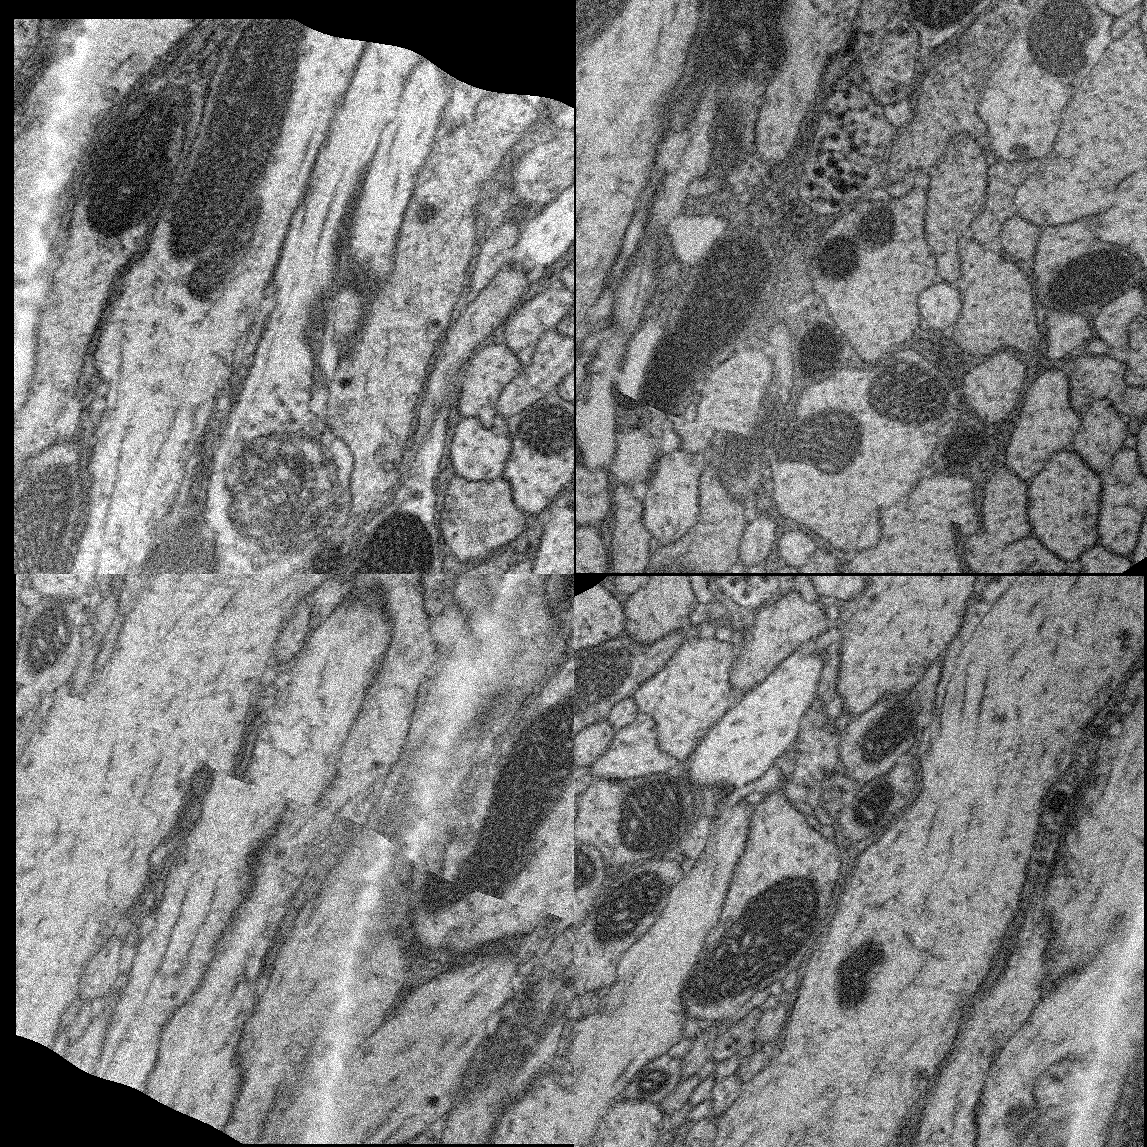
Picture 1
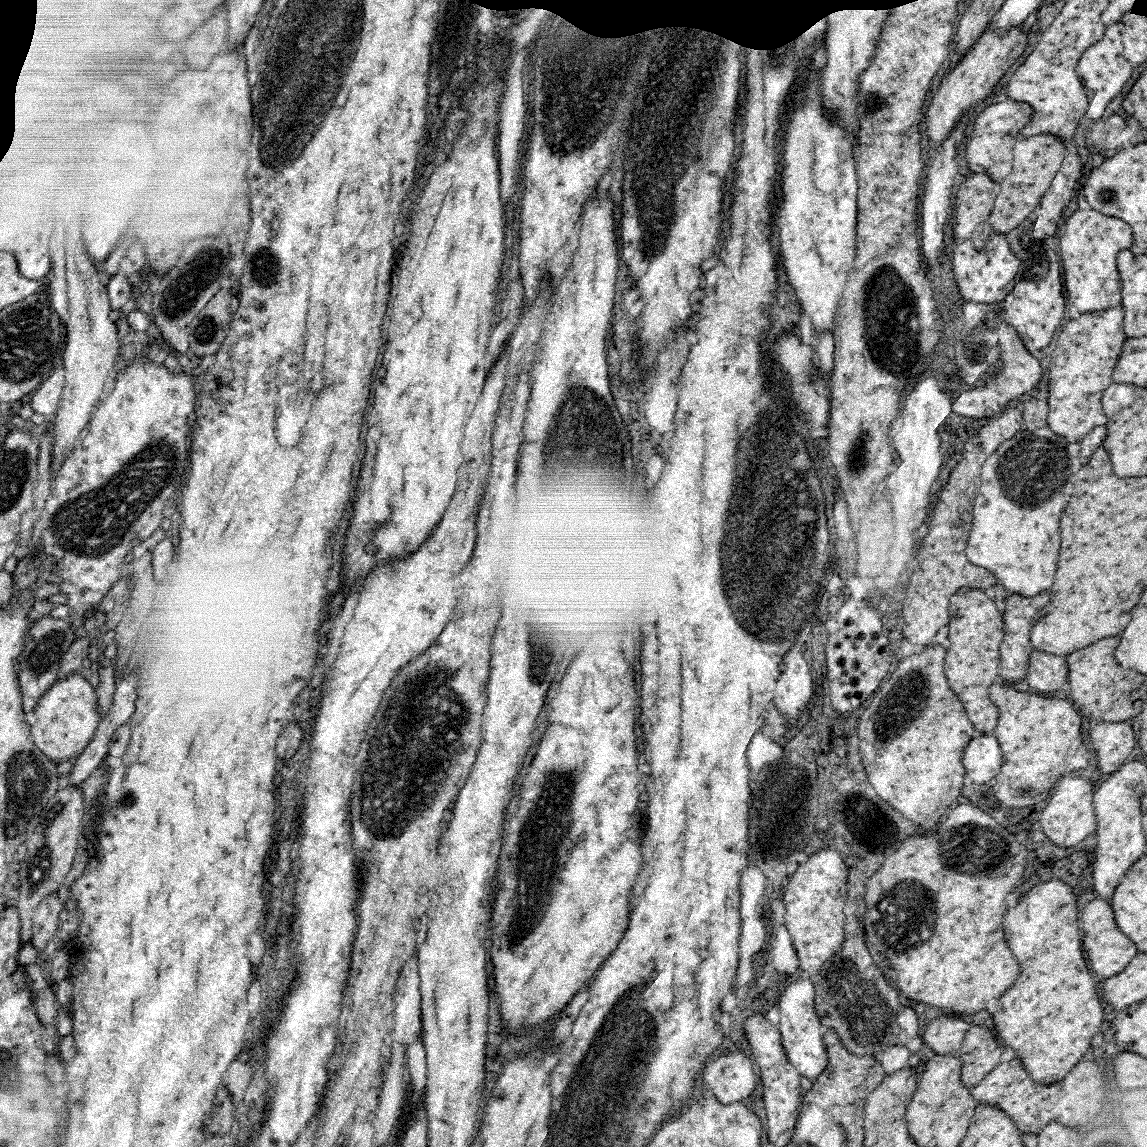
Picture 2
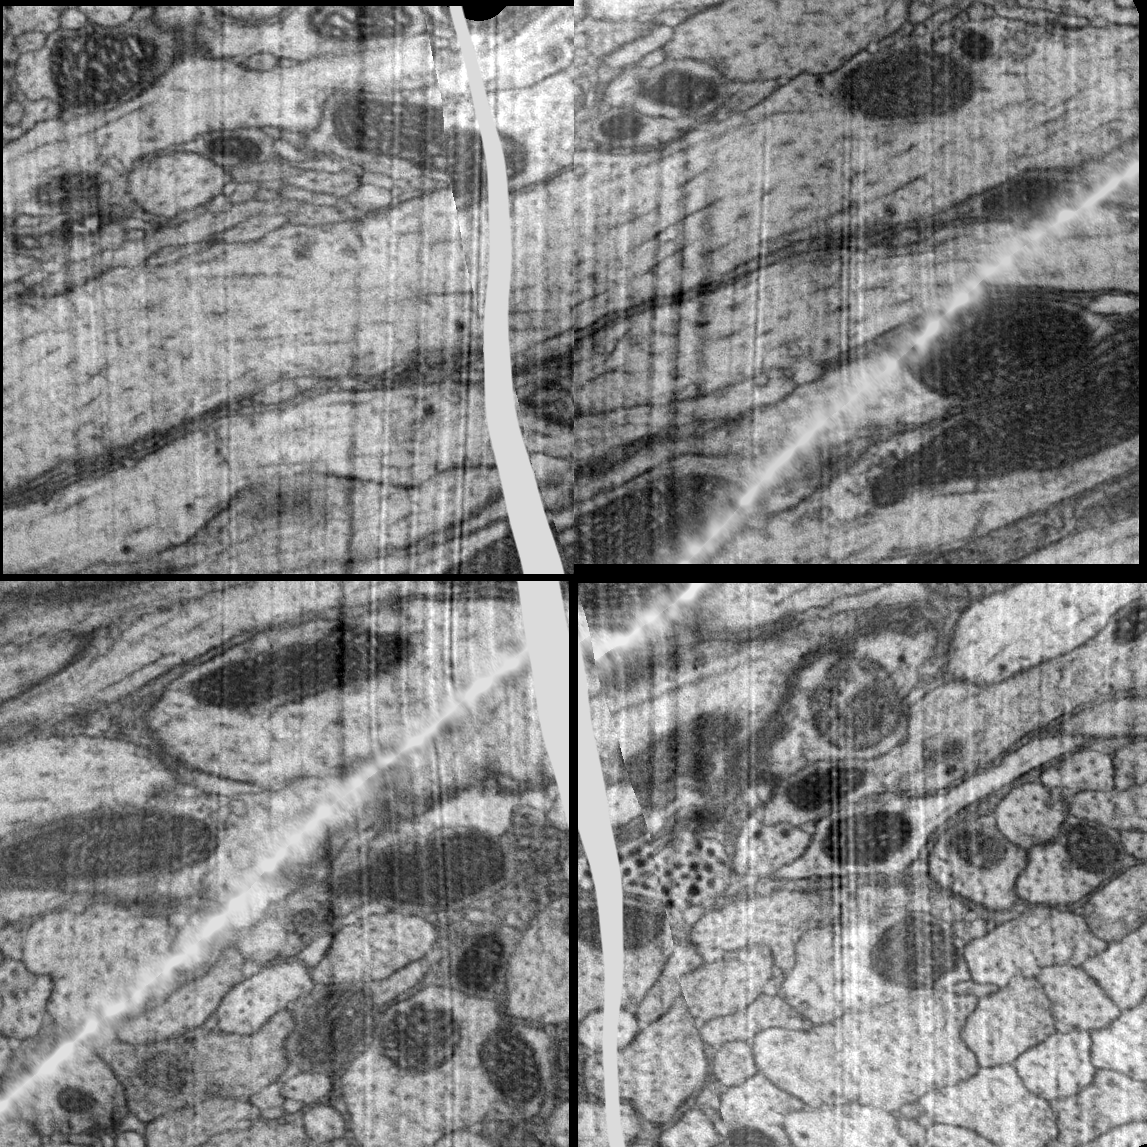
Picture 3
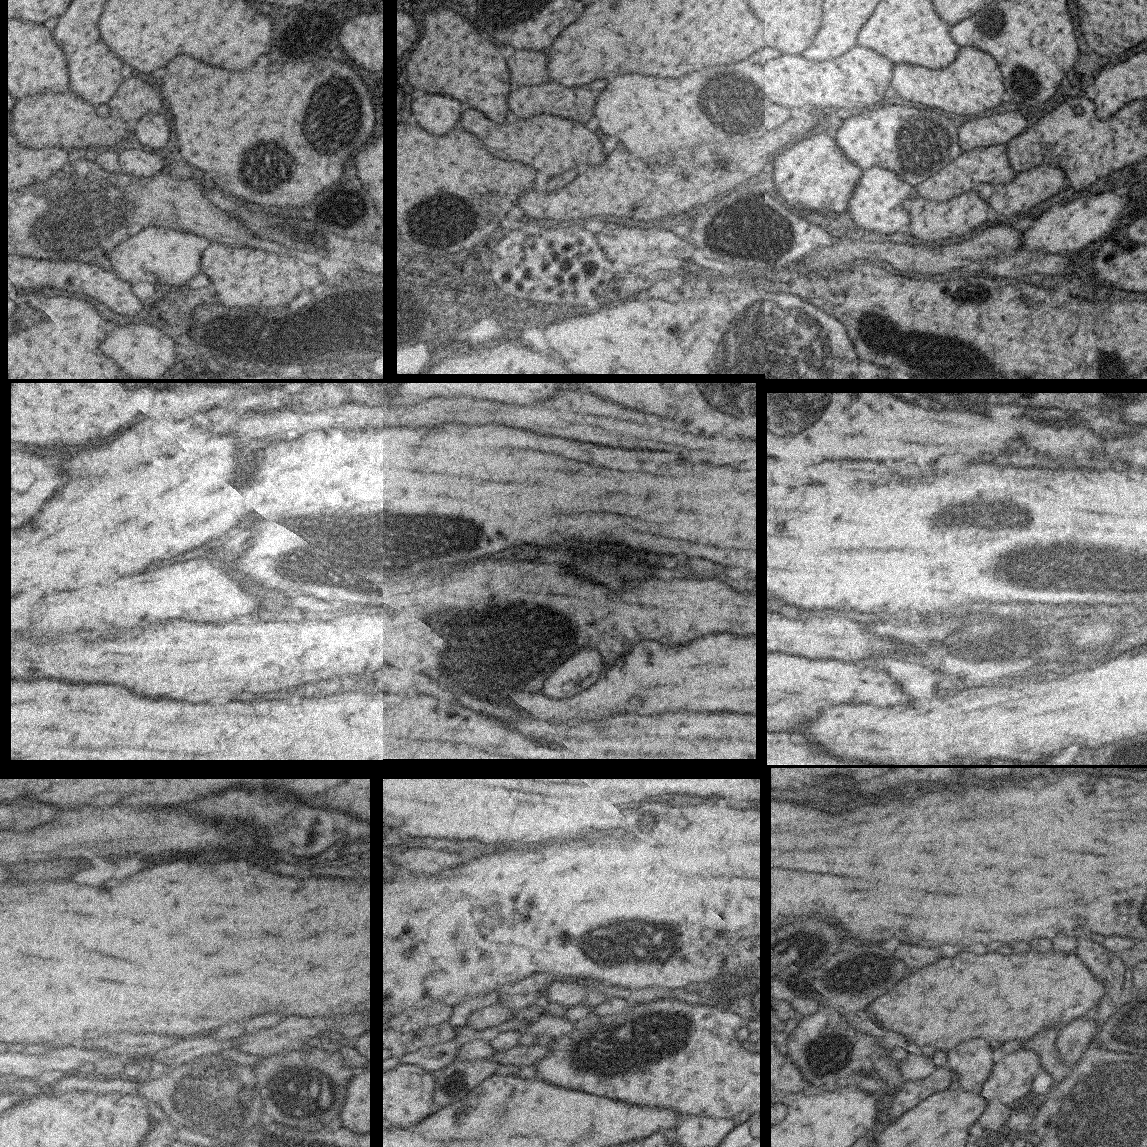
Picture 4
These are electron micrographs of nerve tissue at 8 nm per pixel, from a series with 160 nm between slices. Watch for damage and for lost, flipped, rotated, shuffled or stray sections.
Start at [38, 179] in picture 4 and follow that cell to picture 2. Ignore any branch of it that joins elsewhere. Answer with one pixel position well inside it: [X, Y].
[888, 1146]

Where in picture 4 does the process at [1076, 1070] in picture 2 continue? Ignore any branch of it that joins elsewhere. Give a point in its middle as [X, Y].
[97, 74]

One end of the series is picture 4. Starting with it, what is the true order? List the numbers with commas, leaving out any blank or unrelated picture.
4, 1, 3, 2

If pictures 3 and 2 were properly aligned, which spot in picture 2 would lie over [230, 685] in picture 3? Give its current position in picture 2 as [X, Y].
[529, 904]

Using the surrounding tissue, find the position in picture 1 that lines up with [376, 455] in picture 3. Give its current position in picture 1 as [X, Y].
[399, 623]

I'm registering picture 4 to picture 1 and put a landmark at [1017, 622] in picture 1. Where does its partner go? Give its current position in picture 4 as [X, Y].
[989, 898]

